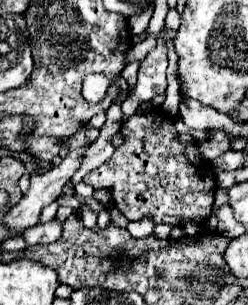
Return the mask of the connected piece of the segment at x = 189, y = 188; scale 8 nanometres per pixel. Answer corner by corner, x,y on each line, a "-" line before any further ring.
158,107
144,115
128,117
122,131
126,141
104,165
90,171
84,183
94,189
110,189
114,205
128,221
150,217
154,223
184,225
196,221
202,225
210,217
216,181
210,163
198,155
196,145
182,145
172,119

